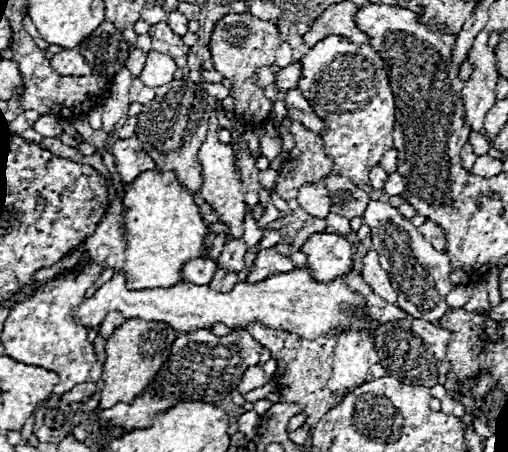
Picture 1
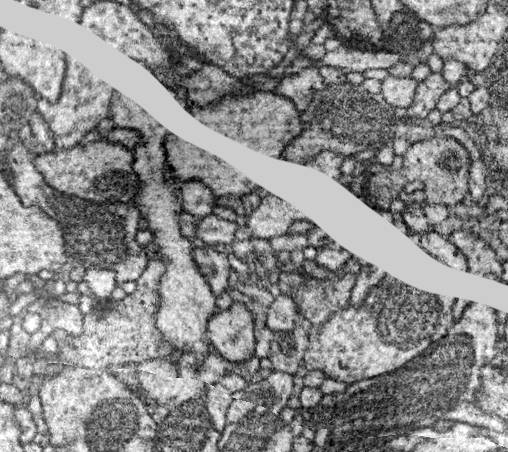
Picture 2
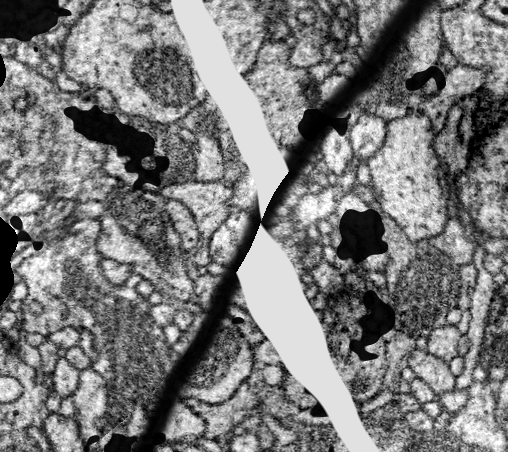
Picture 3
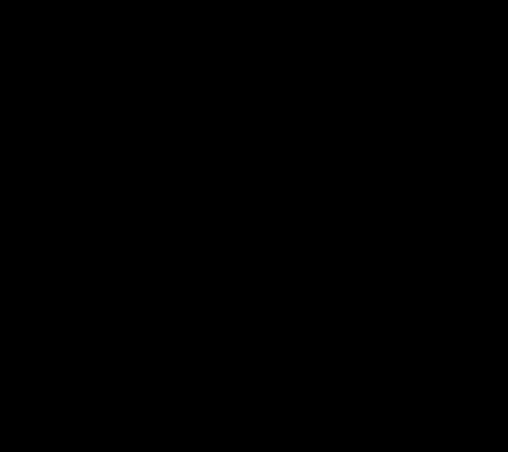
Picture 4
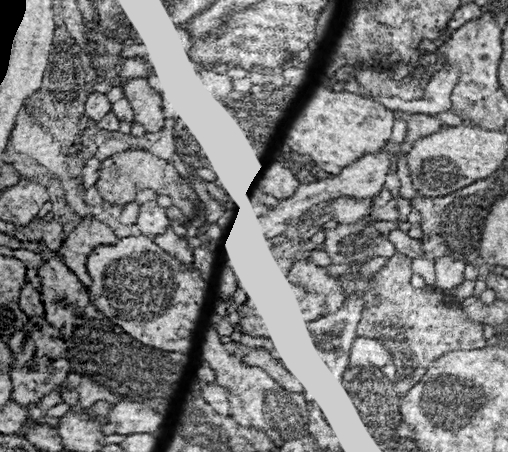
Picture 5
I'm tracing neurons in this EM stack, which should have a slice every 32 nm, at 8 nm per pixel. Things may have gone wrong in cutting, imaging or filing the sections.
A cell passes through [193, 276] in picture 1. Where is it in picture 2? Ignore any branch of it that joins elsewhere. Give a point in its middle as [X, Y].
[196, 199]

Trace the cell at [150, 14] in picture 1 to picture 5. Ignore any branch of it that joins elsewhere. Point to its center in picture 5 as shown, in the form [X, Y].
[132, 68]

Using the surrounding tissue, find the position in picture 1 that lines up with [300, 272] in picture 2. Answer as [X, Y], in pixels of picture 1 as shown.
[278, 174]

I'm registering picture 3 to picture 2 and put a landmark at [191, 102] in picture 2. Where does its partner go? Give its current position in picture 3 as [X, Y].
[434, 132]

